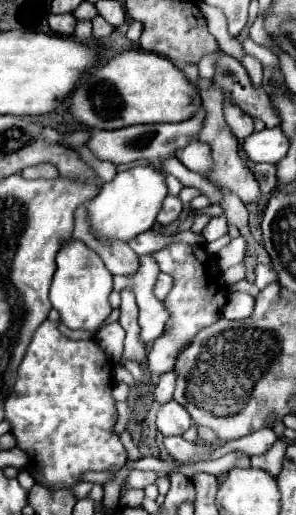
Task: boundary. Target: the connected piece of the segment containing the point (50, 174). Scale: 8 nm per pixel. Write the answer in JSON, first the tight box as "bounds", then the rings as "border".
{"bounds":[23,164,59,180],"border":[[[37,164],[37,166],[31,166],[31,168],[25,168],[23,172],[23,178],[25,180],[37,180],[37,178],[45,178],[45,180],[53,180],[59,176],[57,168],[53,164]]]}

